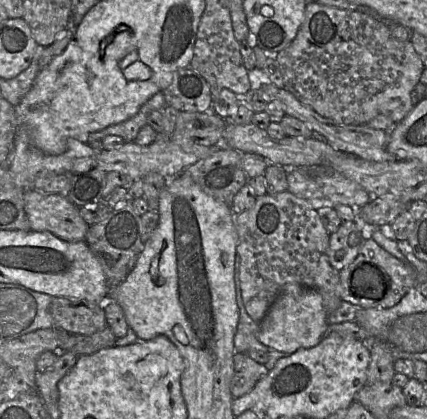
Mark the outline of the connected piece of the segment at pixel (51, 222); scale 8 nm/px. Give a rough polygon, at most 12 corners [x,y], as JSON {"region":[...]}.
{"region":[[28,189],[32,231],[85,240],[89,225],[66,197]]}

